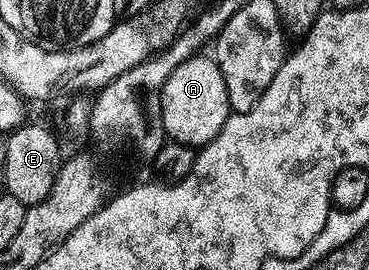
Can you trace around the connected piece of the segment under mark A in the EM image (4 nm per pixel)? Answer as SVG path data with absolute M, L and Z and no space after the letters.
M203 56L185 59L185 63L181 63L173 75L169 75L169 79L165 79L159 98L164 134L170 140L188 147L208 145L232 114L229 95L225 91L225 79L221 79L214 56Z

